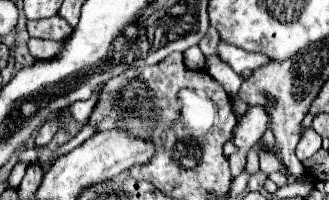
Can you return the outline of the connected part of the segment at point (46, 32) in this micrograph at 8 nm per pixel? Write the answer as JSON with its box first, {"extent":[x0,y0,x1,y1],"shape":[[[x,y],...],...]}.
{"extent":[27,16,73,40],"shape":[[[51,16],[51,18],[43,18],[43,20],[29,20],[27,30],[35,38],[65,40],[73,28],[61,16]]]}

